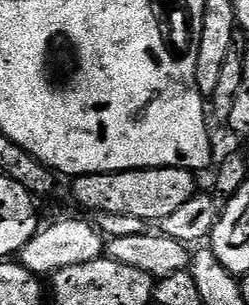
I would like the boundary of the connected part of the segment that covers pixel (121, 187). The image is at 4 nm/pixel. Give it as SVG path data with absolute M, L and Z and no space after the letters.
M137 168L123 172L101 172L73 177L74 200L90 214L107 212L124 214L128 218L140 218L147 222L160 222L184 206L188 198L196 194L195 173L187 168Z

